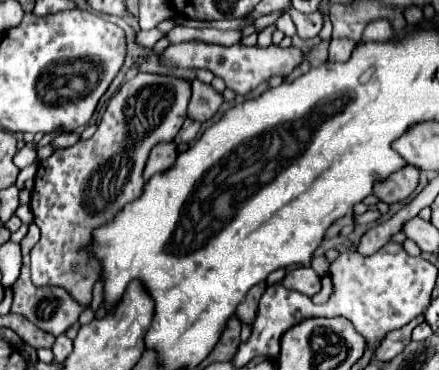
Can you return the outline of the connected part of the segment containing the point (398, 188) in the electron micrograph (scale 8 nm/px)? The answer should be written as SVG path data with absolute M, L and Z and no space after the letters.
M407 164L399 172L391 174L387 180L375 180L373 194L385 204L405 200L415 190L417 178L419 178L419 170L415 166Z

